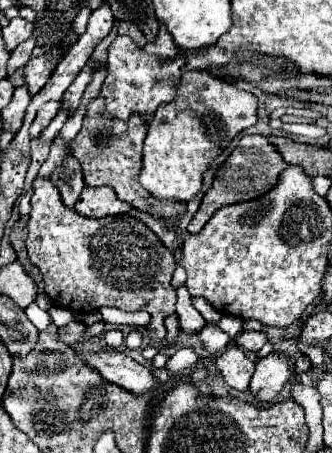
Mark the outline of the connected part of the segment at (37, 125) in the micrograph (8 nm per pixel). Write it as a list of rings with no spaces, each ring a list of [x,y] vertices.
[[[46,102],[46,104],[38,110],[38,114],[36,114],[34,122],[32,122],[32,128],[30,128],[30,138],[32,138],[32,140],[38,138],[38,134],[52,122],[52,118],[58,114],[58,108],[60,108],[58,102]]]

